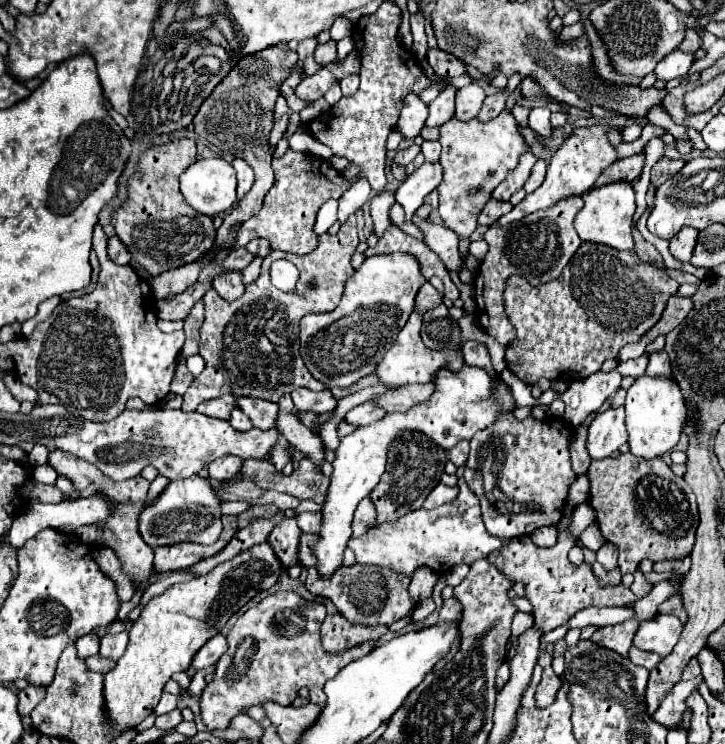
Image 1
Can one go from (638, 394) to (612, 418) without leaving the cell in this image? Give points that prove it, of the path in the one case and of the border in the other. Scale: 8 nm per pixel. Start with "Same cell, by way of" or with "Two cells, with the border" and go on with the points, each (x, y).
Two cells, with the border (624, 407), (626, 411), (625, 425), (627, 428), (628, 435), (627, 443)

